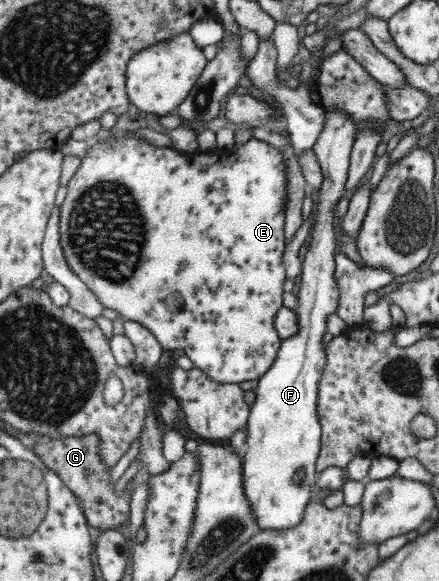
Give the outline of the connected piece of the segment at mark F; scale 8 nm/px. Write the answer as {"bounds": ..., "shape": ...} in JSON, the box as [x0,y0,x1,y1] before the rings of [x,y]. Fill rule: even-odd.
{"bounds":[243,110,356,530],"shape":[[[326,110],[325,125],[312,146],[312,150],[319,160],[322,172],[324,173],[323,185],[319,188],[320,194],[317,196],[317,208],[313,210],[316,215],[316,224],[311,234],[308,254],[303,259],[303,271],[299,290],[295,297],[295,311],[299,318],[299,330],[294,336],[283,339],[283,347],[276,362],[271,366],[271,370],[259,379],[255,389],[256,398],[251,404],[251,414],[248,421],[248,449],[243,460],[244,492],[256,515],[261,530],[266,529],[287,529],[297,527],[303,522],[307,506],[312,491],[318,489],[319,469],[317,462],[323,447],[323,425],[319,419],[319,386],[320,381],[327,367],[327,350],[324,349],[324,332],[328,330],[328,319],[331,314],[336,314],[340,306],[340,288],[336,282],[336,261],[337,250],[340,247],[336,240],[336,230],[334,230],[334,220],[338,212],[338,203],[342,190],[346,186],[347,175],[350,174],[350,158],[352,142],[356,134],[355,122],[342,110]]]}

